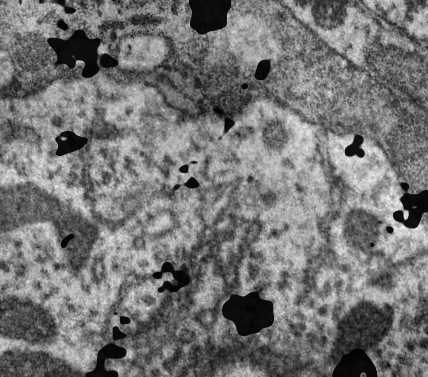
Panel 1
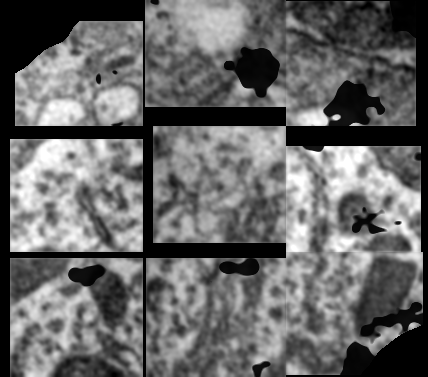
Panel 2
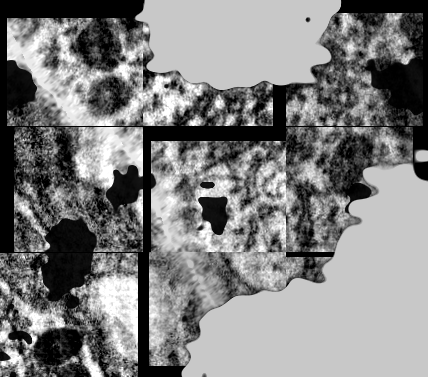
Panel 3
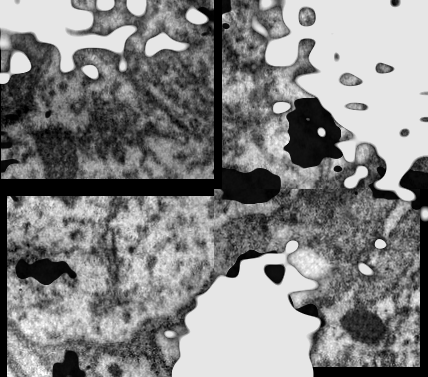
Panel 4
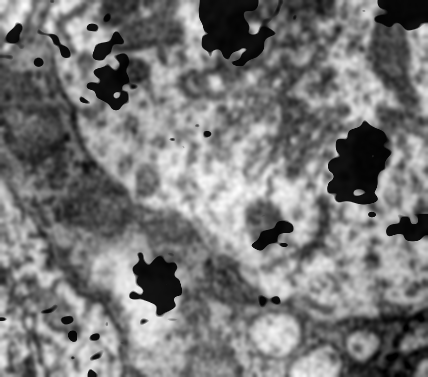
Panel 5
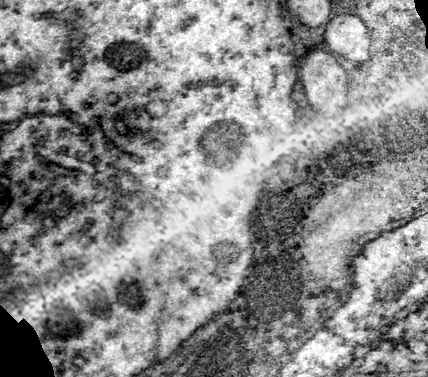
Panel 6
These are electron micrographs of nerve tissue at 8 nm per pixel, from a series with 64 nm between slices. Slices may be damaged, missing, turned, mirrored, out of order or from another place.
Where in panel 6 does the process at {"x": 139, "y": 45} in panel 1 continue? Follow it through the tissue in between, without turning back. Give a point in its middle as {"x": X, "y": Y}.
{"x": 324, "y": 78}

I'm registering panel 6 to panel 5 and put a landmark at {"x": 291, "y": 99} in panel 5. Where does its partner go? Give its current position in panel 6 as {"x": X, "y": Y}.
{"x": 99, "y": 147}

